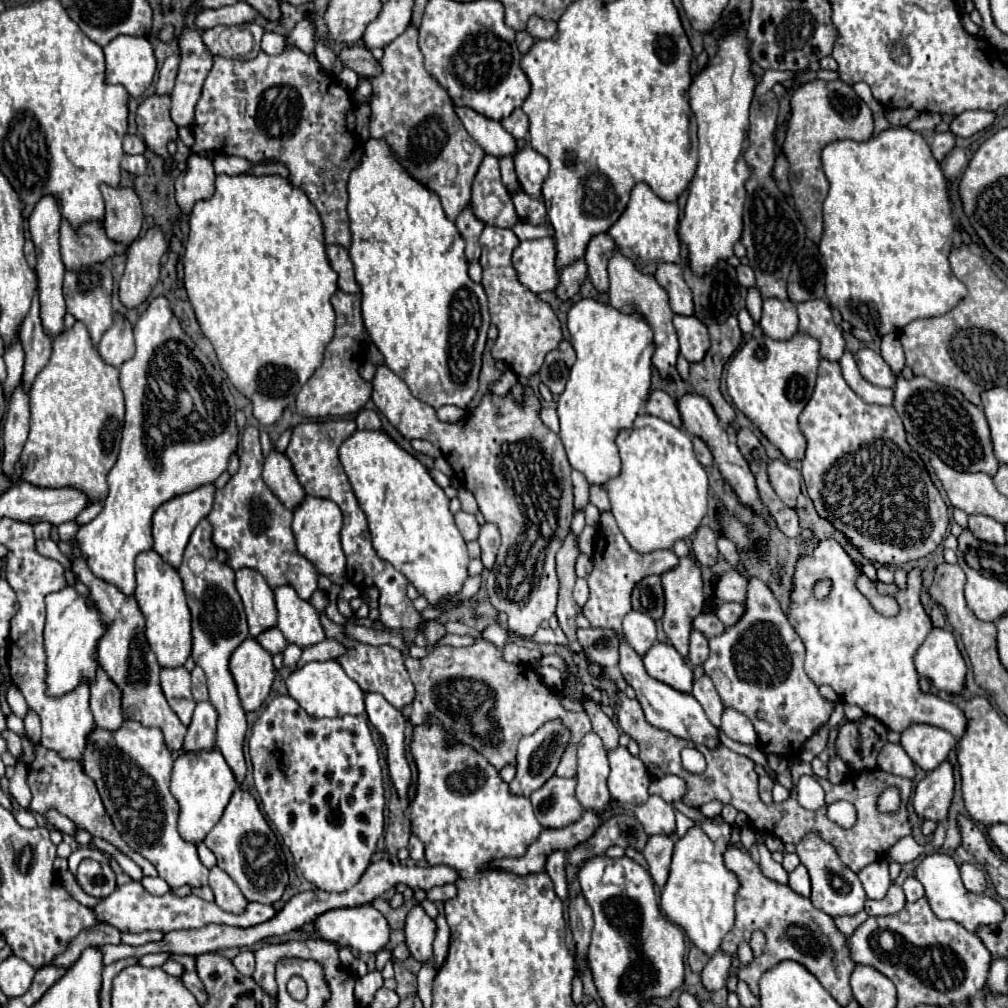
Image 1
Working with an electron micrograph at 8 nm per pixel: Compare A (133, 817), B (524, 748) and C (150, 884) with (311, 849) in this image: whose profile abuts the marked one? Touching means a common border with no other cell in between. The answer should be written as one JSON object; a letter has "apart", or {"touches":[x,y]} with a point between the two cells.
{"A":"apart","B":"apart","C":"apart"}

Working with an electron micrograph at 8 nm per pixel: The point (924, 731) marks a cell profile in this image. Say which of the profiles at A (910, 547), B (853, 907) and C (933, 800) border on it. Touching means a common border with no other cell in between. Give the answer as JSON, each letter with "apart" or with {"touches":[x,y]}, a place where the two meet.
{"A":"apart","B":"apart","C":{"touches":[938,765]}}

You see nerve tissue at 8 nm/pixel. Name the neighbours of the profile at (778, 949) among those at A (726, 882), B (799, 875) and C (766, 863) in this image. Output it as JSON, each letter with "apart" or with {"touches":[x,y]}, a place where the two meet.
{"A":{"touches":[735,897]},"B":{"touches":[795,891]},"C":{"touches":[768,877]}}

